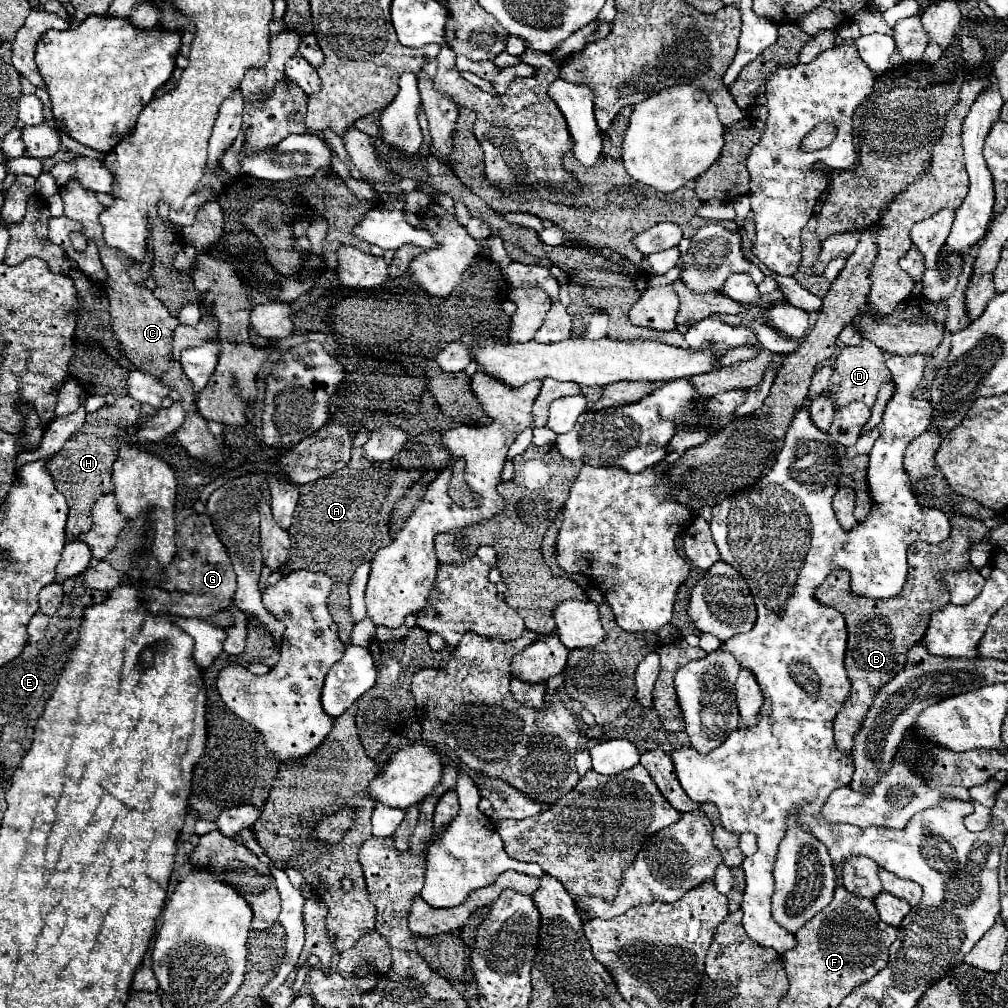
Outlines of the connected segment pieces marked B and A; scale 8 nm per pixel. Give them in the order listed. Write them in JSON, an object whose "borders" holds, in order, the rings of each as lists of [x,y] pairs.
{"borders":[[[[955,515],[949,519],[949,523],[951,523],[949,539],[945,539],[943,543],[933,545],[933,543],[917,541],[909,545],[907,581],[901,593],[897,593],[893,599],[877,601],[877,599],[865,599],[865,597],[853,595],[851,591],[847,591],[845,569],[831,571],[827,579],[821,583],[821,587],[815,591],[815,597],[821,603],[835,607],[837,611],[843,613],[847,623],[847,633],[849,633],[847,651],[845,651],[845,669],[851,681],[851,693],[847,695],[843,709],[837,713],[837,719],[835,719],[835,741],[837,741],[837,747],[845,753],[851,751],[855,733],[859,731],[859,725],[873,697],[877,695],[877,691],[905,667],[907,651],[923,639],[927,623],[929,623],[929,615],[933,613],[933,609],[945,607],[949,603],[949,593],[947,593],[947,587],[939,581],[939,573],[945,569],[947,571],[965,569],[969,563],[969,547],[981,541],[987,533],[987,527],[977,519]]],[[[353,459],[341,471],[299,487],[301,489],[299,505],[295,509],[291,527],[287,529],[291,537],[291,557],[289,561],[285,561],[285,565],[281,565],[279,573],[285,577],[285,573],[289,575],[297,569],[307,569],[307,571],[323,571],[333,579],[333,589],[327,599],[327,607],[333,621],[339,625],[341,643],[347,645],[353,631],[353,619],[349,615],[349,593],[347,593],[347,585],[353,577],[353,571],[361,563],[371,561],[381,547],[389,545],[397,537],[405,519],[409,519],[409,513],[415,511],[417,503],[421,501],[421,495],[425,495],[425,487],[437,477],[437,473],[439,471],[397,471],[397,467],[393,467],[391,461],[369,463],[367,459]]]]}

